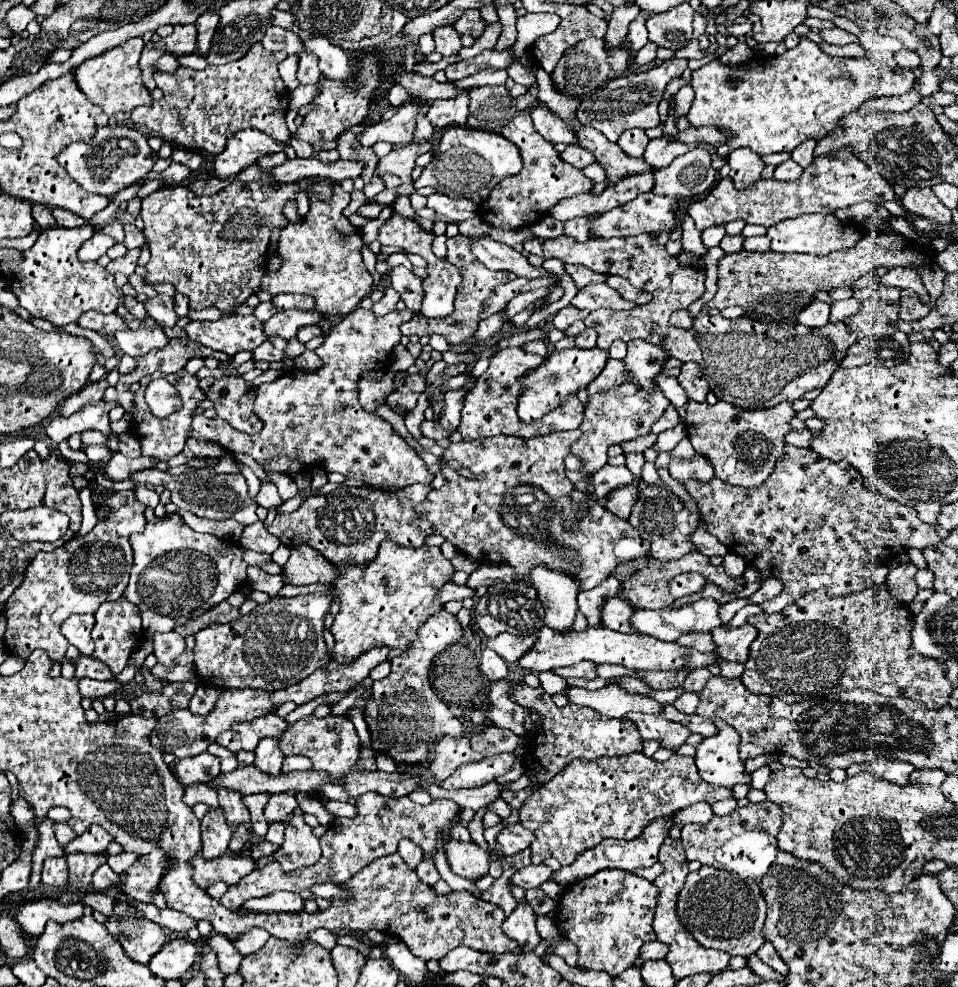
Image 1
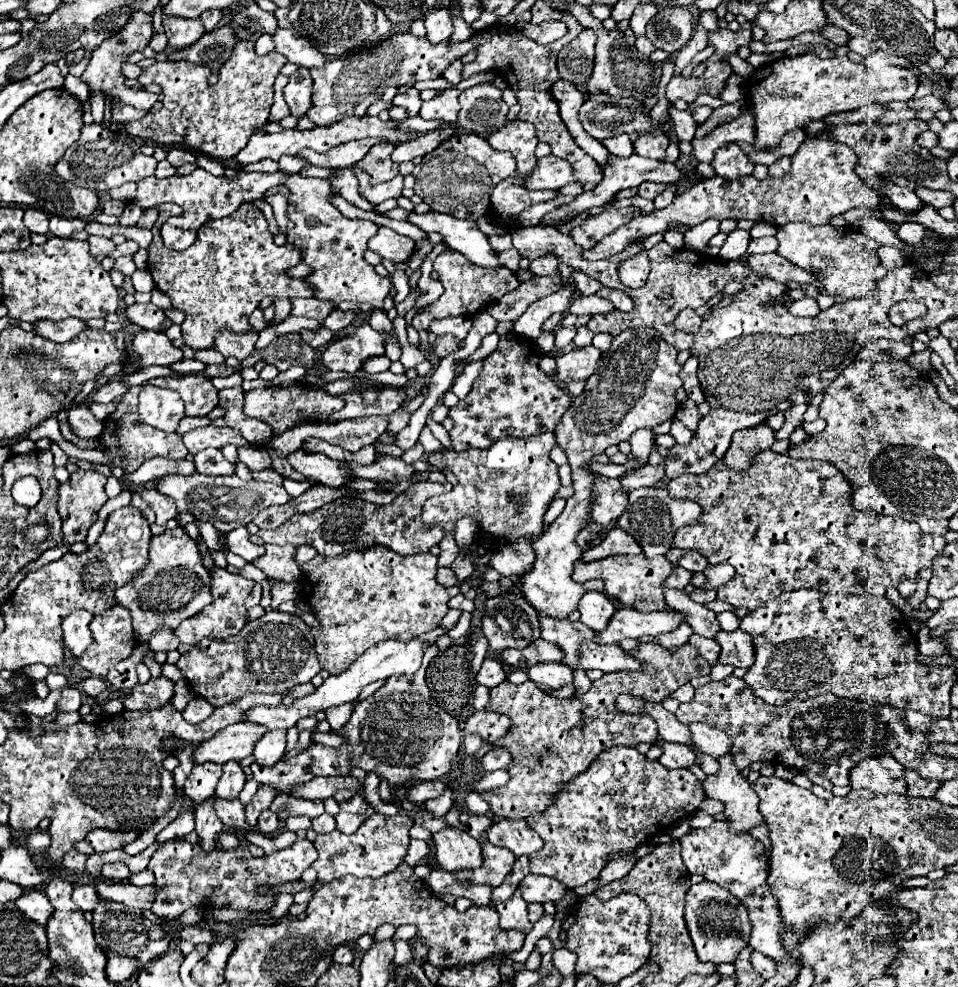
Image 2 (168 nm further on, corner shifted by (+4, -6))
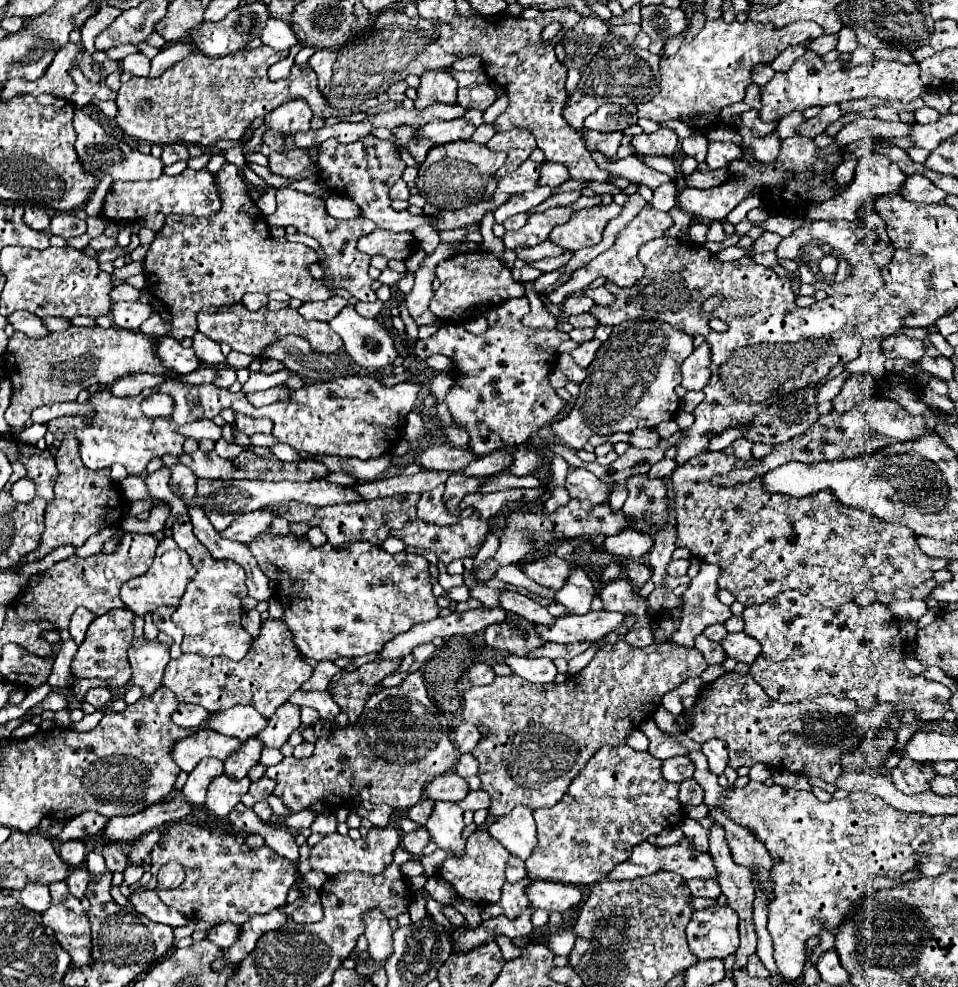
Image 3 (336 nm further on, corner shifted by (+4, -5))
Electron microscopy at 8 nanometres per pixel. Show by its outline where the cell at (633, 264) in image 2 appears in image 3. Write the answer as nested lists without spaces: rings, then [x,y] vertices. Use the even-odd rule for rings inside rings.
[[[646,204],[646,206],[638,212],[638,216],[616,236],[614,246],[612,246],[610,250],[606,250],[604,254],[596,256],[588,266],[576,270],[576,272],[570,276],[570,280],[566,280],[562,286],[558,286],[558,288],[552,290],[550,294],[546,294],[546,304],[562,304],[570,294],[582,292],[584,288],[588,288],[588,284],[590,284],[594,278],[598,278],[598,276],[604,276],[604,278],[612,280],[612,282],[618,284],[620,288],[630,288],[630,286],[634,286],[634,284],[644,276],[644,264],[642,264],[640,258],[638,258],[638,250],[640,250],[646,242],[664,236],[666,228],[668,228],[670,224],[672,224],[672,218],[670,218],[666,212],[658,212],[658,210],[652,208],[652,204]]]

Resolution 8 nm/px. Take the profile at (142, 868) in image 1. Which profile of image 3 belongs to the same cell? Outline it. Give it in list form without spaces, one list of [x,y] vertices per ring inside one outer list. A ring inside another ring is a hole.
[[[188,822],[166,828],[162,840],[150,853],[152,879],[146,888],[155,889],[157,871],[170,860],[182,864],[186,878],[178,888],[160,890],[158,896],[166,906],[176,908],[190,920],[204,922],[236,922],[244,924],[254,914],[266,914],[286,904],[286,894],[296,882],[296,864],[278,856],[268,846],[244,850],[238,836],[218,830],[202,828]]]

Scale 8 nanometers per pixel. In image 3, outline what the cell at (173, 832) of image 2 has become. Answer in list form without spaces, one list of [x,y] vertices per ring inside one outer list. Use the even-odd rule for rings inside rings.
[[[152,830],[152,832],[144,834],[140,840],[136,840],[132,844],[132,850],[128,854],[128,862],[130,864],[142,864],[142,860],[150,854],[150,850],[154,848],[154,844],[160,842],[160,838],[162,838],[162,832],[158,832],[158,830]]]

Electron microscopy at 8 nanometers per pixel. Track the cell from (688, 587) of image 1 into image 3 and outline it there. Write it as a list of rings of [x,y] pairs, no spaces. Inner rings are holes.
[[[672,560],[672,562],[668,564],[668,574],[670,574],[670,576],[686,576],[688,566],[690,566],[688,560]]]

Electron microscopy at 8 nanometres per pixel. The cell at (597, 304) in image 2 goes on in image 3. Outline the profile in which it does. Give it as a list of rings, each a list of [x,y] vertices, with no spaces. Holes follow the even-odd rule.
[[[572,294],[572,296],[568,296],[568,298],[564,300],[564,304],[562,304],[562,312],[564,312],[566,316],[570,316],[570,314],[584,314],[588,312],[592,306],[594,306],[592,298]]]

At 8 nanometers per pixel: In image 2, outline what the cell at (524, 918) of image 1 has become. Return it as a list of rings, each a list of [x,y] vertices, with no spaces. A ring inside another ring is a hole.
[[[516,891],[508,901],[494,903],[496,911],[500,913],[500,927],[502,929],[518,929],[530,933],[532,923],[528,921],[528,903],[520,899],[520,891]]]

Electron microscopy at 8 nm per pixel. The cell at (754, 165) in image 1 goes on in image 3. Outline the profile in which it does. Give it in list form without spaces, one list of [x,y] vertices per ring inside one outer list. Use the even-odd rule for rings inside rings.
[[[710,142],[708,144],[708,156],[706,156],[706,164],[708,168],[716,170],[716,168],[724,168],[728,166],[732,160],[740,160],[742,158],[742,148],[732,144],[732,142]]]

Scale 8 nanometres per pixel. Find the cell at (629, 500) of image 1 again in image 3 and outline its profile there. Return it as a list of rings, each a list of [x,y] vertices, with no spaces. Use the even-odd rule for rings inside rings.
[[[576,468],[566,476],[566,490],[572,498],[590,500],[592,504],[610,502],[610,490],[604,482],[600,482],[592,472],[584,468]]]

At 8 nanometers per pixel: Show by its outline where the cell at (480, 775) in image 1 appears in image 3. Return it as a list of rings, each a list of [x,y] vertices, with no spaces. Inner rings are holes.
[[[422,800],[422,802],[418,802],[416,806],[412,806],[410,810],[408,810],[408,818],[412,818],[414,822],[418,822],[418,824],[426,824],[428,822],[428,818],[430,818],[430,814],[432,814],[432,800]]]

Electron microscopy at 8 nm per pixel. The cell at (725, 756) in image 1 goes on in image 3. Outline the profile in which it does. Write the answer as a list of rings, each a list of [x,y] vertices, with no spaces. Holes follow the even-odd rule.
[[[714,806],[710,810],[710,816],[726,830],[726,842],[732,850],[732,858],[734,862],[746,866],[746,868],[752,868],[752,866],[758,866],[760,872],[758,872],[758,880],[762,884],[762,888],[766,890],[766,896],[772,900],[772,882],[768,878],[770,874],[770,868],[772,868],[772,858],[766,850],[766,846],[756,838],[756,834],[752,834],[752,830],[732,822],[732,818],[728,818],[728,814],[724,814],[724,810],[718,810],[718,806]]]

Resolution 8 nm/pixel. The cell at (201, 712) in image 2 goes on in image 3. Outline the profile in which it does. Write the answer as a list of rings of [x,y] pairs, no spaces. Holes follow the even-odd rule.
[[[180,704],[178,710],[172,714],[172,720],[182,728],[194,728],[200,726],[208,718],[208,710],[204,710],[198,704]]]

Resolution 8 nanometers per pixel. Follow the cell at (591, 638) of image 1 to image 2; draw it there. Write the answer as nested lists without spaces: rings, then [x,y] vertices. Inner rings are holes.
[[[538,613],[538,621],[540,621],[540,627],[542,627],[542,637],[546,641],[552,641],[552,643],[560,643],[560,647],[564,647],[564,665],[568,667],[574,667],[574,669],[600,669],[604,673],[610,673],[610,671],[624,671],[624,669],[632,669],[636,671],[636,667],[640,667],[640,663],[636,663],[636,659],[630,659],[626,655],[624,649],[620,649],[618,645],[598,645],[592,635],[594,631],[590,627],[584,627],[584,623],[576,621],[568,621],[568,619],[554,619],[554,617],[548,617],[544,613]]]

